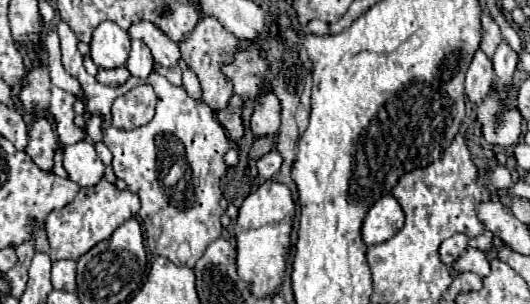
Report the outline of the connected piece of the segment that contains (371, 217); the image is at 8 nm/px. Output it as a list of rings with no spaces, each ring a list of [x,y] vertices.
[[[390,194],[376,200],[362,222],[362,240],[370,244],[380,244],[390,240],[404,226],[404,212],[398,200]]]

